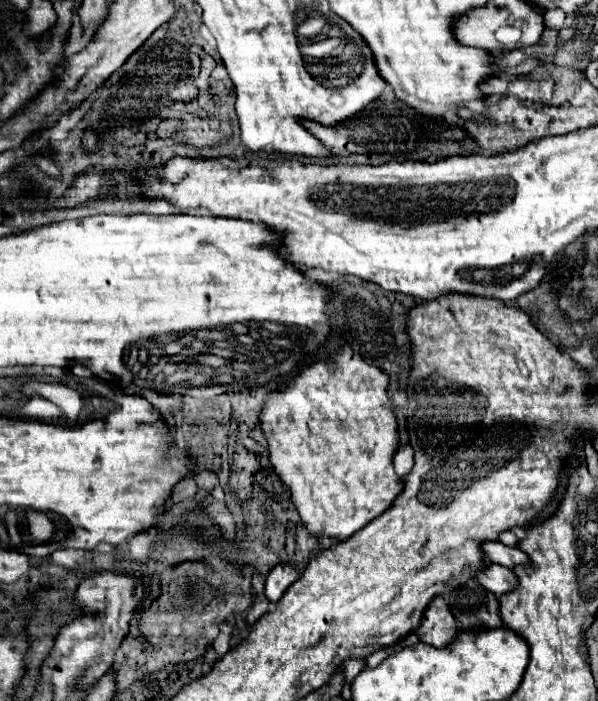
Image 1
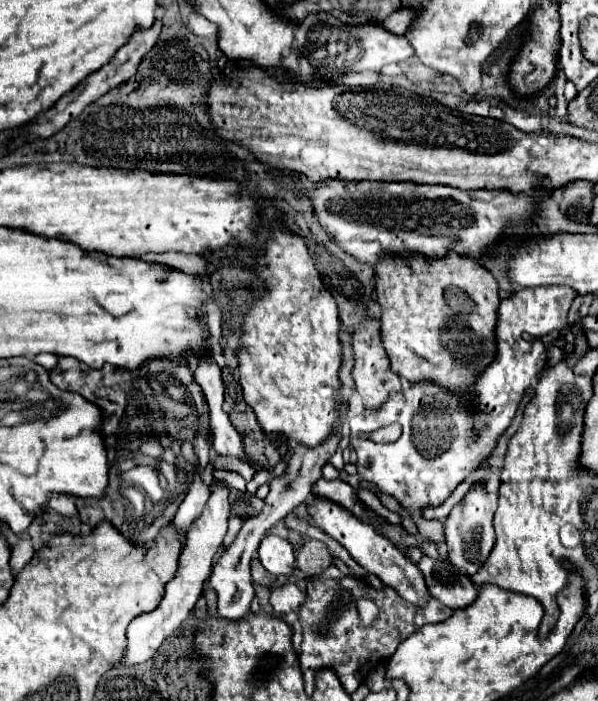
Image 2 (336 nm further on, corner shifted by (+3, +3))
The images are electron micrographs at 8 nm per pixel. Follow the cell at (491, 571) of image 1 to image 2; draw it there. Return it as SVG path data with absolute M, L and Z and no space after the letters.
M481 487L469 489L463 499L451 509L445 521L445 539L447 539L447 551L449 551L449 561L463 569L467 575L473 575L475 569L479 569L493 545L495 545L495 531L493 531L493 513L497 509L497 495L487 493Z

